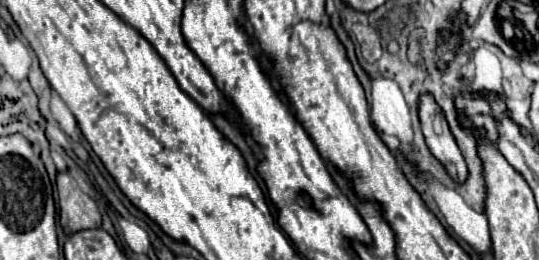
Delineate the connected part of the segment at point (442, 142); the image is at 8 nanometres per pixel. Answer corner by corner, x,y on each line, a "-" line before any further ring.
423,95
419,103
419,119
421,129
425,135
425,143
431,149
431,153
447,167
449,175
455,181
465,181
467,167
463,161
463,155
449,131
449,125
445,121
445,115
441,107
435,103
431,95

